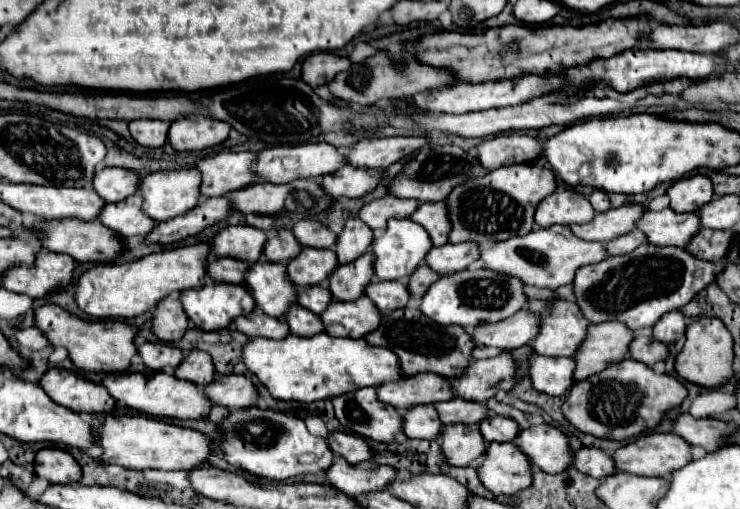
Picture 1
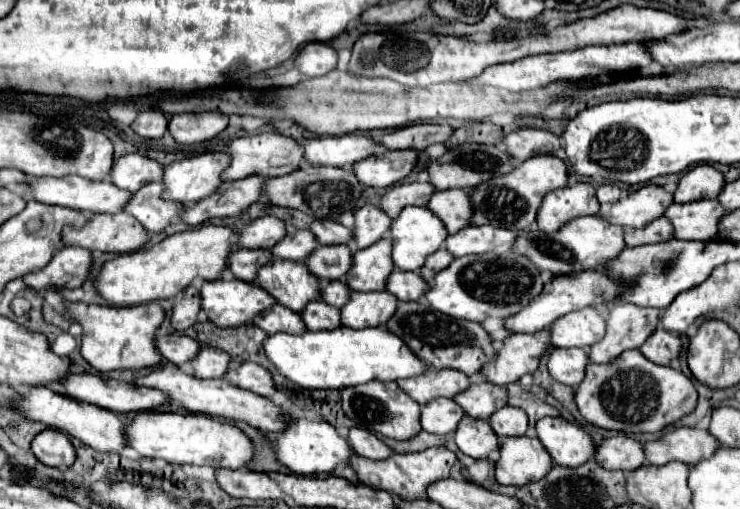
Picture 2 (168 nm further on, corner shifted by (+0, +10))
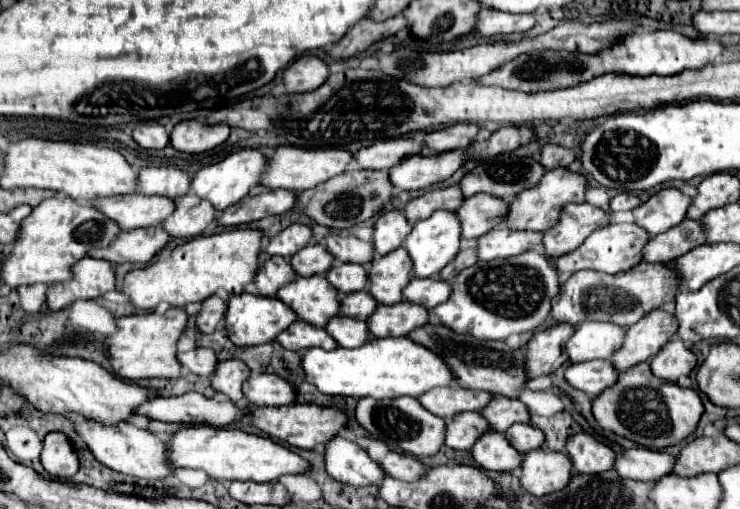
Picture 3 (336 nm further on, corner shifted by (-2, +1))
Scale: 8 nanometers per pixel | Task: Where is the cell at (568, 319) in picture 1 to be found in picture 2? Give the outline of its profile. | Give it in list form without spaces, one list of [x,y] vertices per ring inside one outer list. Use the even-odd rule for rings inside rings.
[[[582,308],[560,316],[550,328],[550,344],[558,348],[582,348],[602,340],[606,332],[606,320],[594,308]]]

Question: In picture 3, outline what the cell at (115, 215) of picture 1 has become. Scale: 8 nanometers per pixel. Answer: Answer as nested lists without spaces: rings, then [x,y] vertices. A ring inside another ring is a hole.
[[[192,195],[174,199],[176,211],[168,221],[162,223],[162,227],[172,235],[172,237],[196,237],[206,233],[206,229],[216,223],[218,213],[210,201]]]

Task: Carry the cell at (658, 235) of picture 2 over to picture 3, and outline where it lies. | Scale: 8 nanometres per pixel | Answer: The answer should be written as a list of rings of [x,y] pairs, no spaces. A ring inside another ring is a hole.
[[[684,219],[680,225],[648,241],[648,245],[644,247],[644,261],[670,263],[704,243],[706,243],[704,225],[700,225],[700,221]]]

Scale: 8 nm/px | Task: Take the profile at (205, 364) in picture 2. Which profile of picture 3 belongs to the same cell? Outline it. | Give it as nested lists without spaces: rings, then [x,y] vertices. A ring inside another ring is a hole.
[[[230,359],[230,361],[222,361],[216,367],[212,381],[212,387],[218,389],[220,393],[228,395],[234,403],[244,401],[244,393],[242,393],[242,383],[250,377],[250,369],[244,361],[240,359]]]

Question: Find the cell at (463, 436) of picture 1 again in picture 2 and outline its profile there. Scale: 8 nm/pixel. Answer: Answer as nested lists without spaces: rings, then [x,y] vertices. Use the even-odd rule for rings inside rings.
[[[464,416],[454,432],[456,446],[470,458],[486,458],[498,448],[498,436],[488,422]]]

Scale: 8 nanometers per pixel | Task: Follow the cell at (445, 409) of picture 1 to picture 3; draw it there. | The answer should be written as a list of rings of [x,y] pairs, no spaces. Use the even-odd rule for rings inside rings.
[[[500,395],[484,407],[482,415],[498,433],[504,433],[514,423],[530,423],[528,407],[520,399],[504,399]]]

